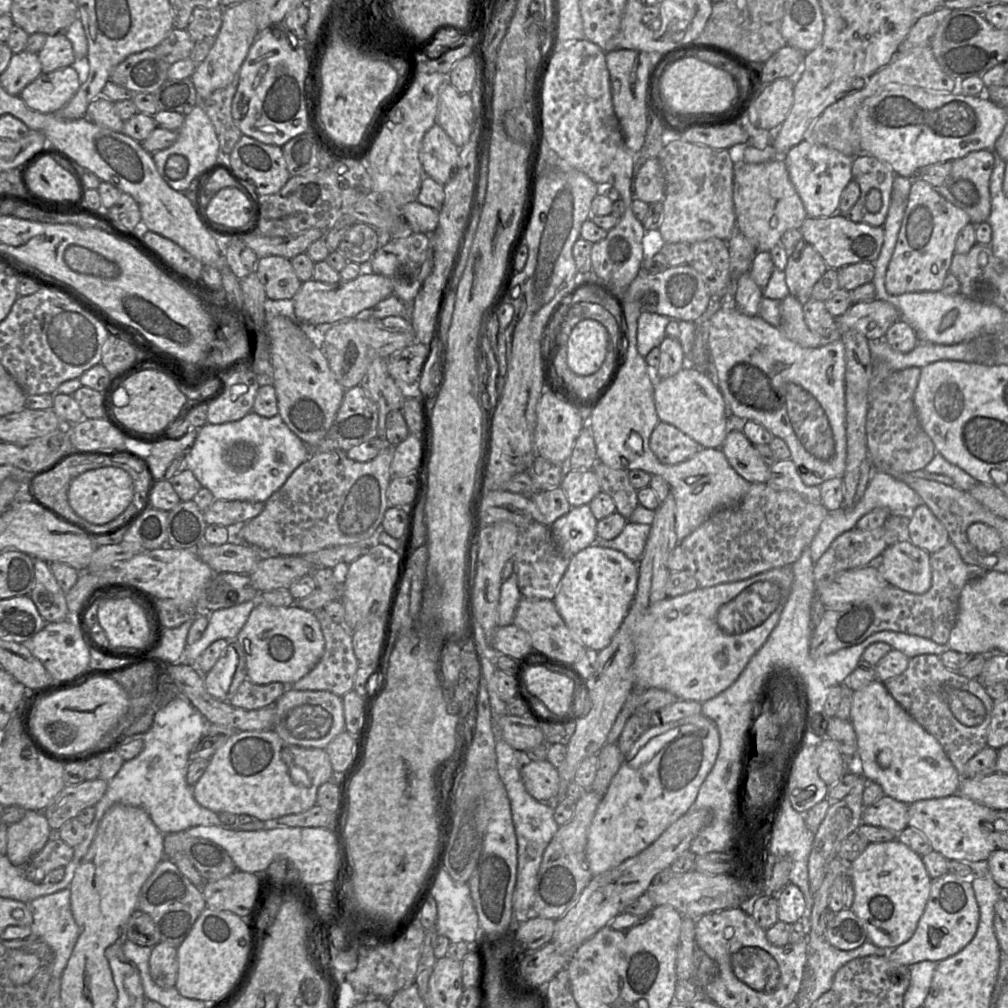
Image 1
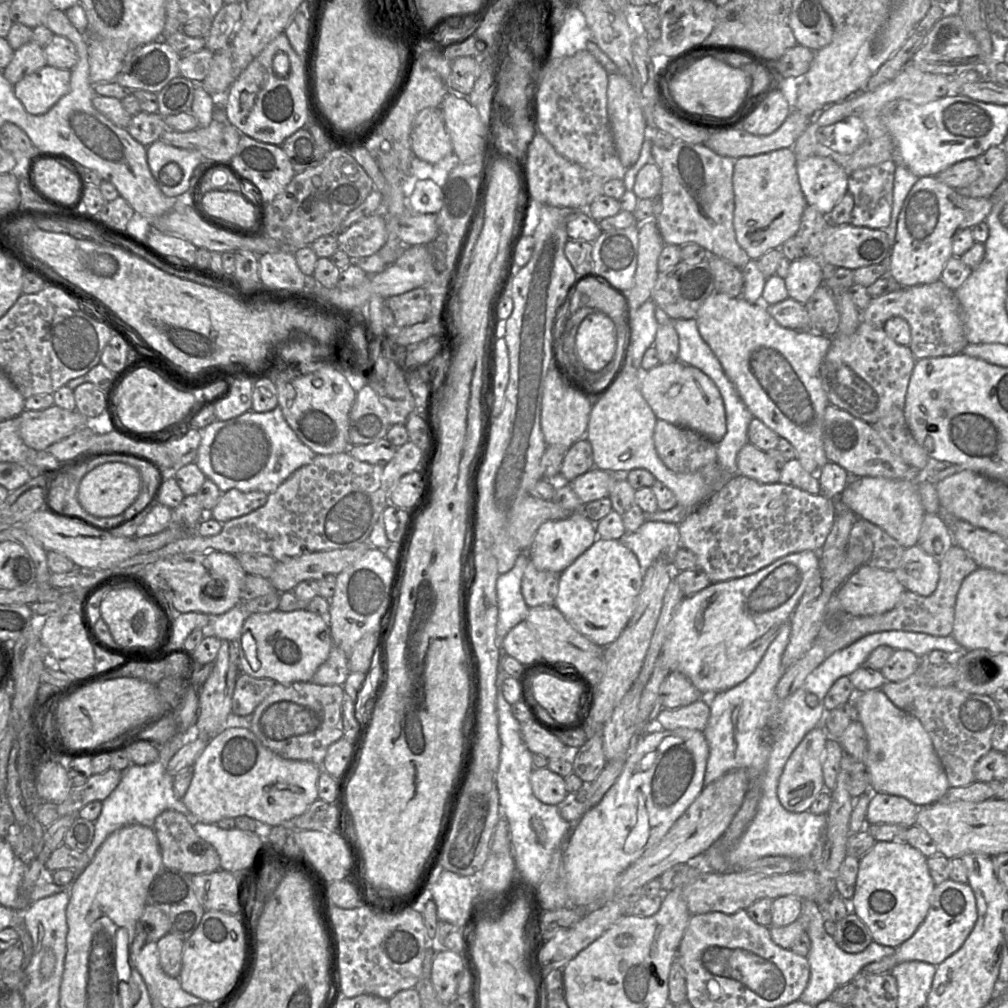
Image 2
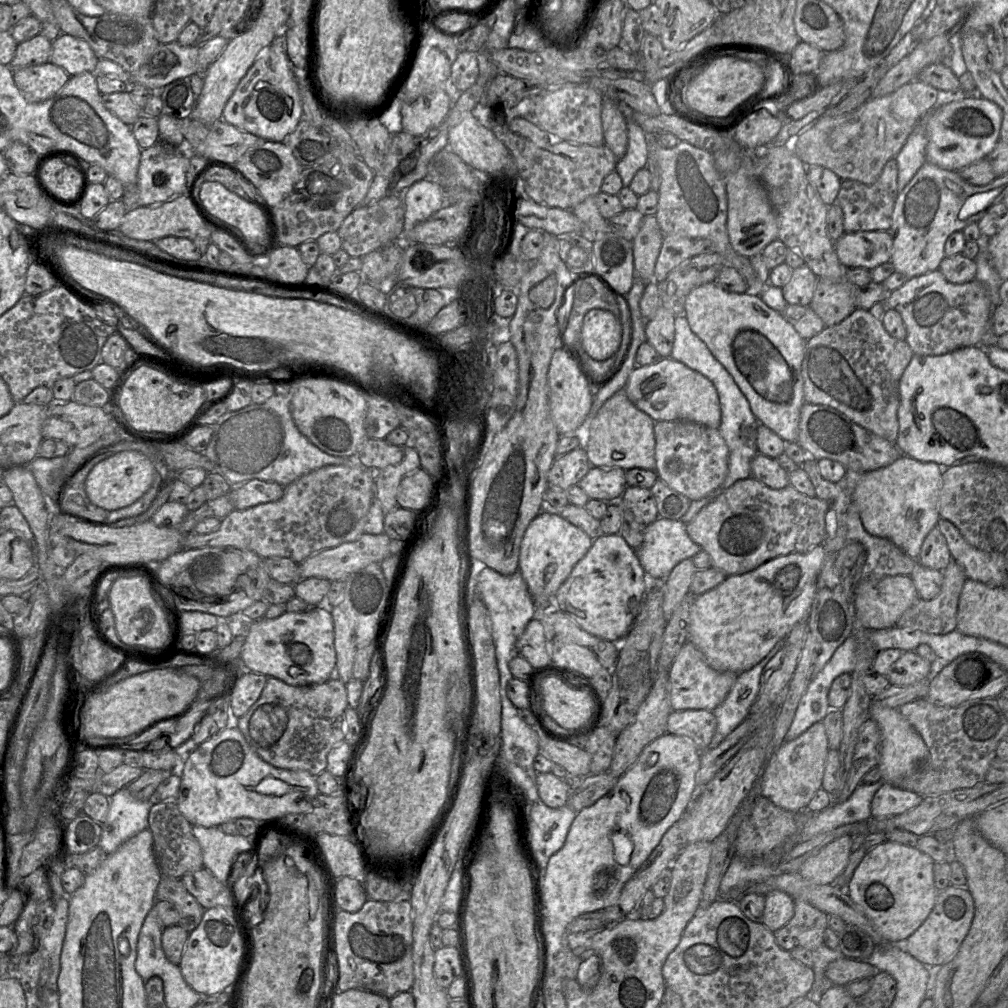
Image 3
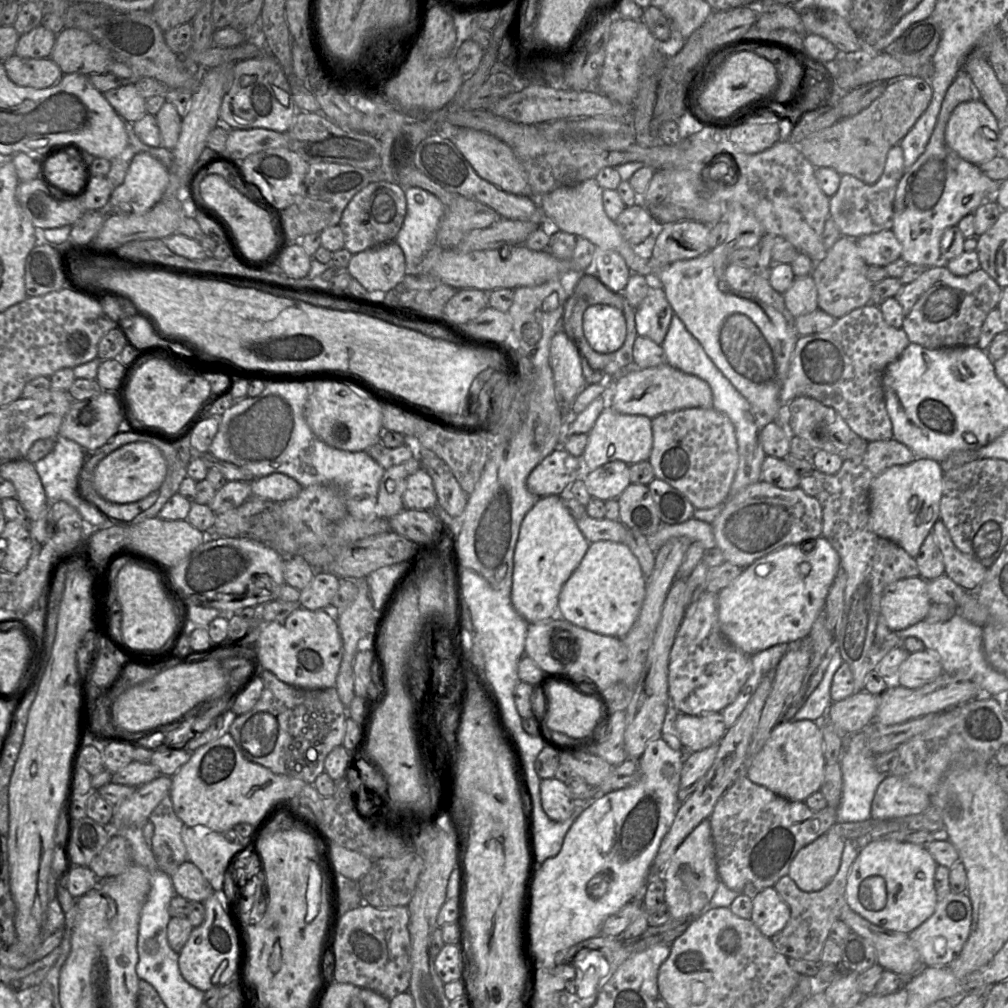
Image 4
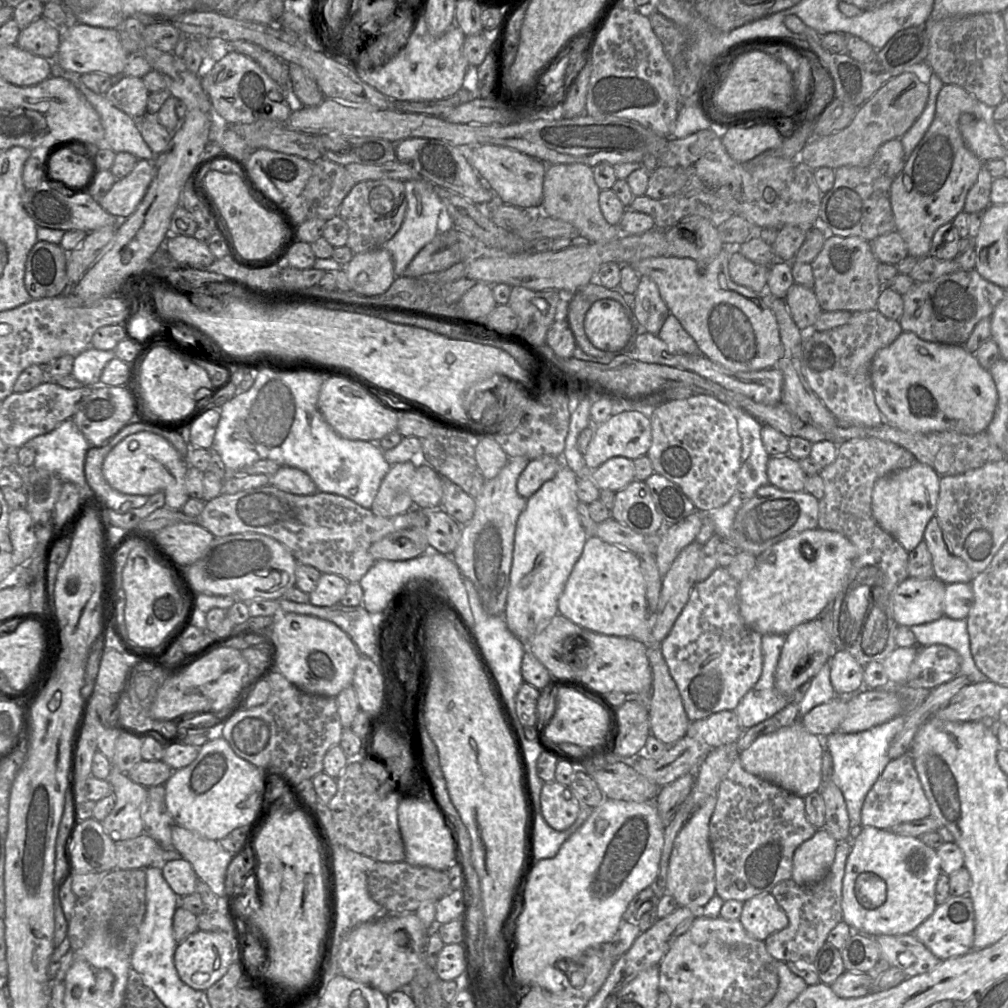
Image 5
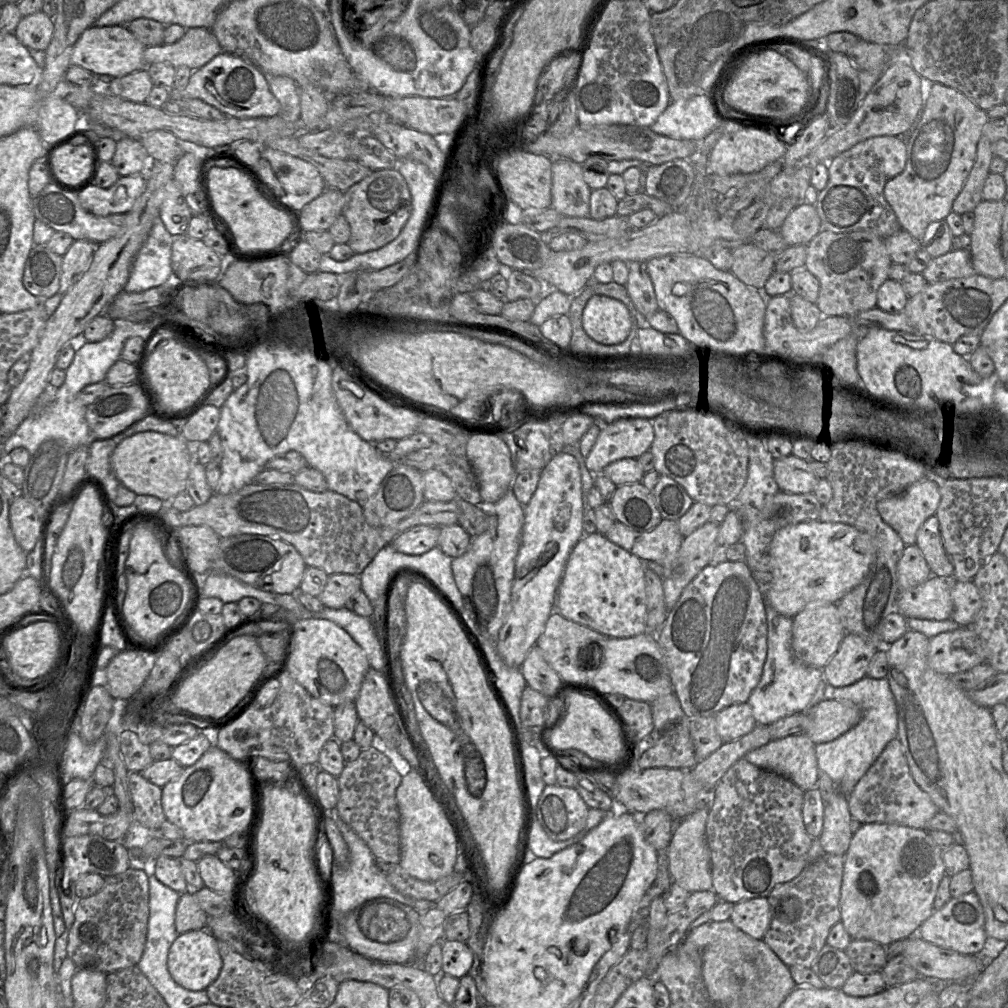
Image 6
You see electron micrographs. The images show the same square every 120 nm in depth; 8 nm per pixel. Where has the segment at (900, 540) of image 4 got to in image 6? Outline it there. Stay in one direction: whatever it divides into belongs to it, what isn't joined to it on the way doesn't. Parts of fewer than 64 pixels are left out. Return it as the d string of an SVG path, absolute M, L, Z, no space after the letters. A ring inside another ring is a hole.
M920 480L902 494L879 501L877 510L905 545L914 545L918 529L930 516L935 515L940 500L941 481Z

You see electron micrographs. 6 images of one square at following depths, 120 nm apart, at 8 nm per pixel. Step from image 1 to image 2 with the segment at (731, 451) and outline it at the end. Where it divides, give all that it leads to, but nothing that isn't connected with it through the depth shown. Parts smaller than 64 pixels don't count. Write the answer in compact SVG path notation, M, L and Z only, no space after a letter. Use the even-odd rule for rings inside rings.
M751 443L745 444L737 455L737 472L762 484L779 482L780 470L767 453Z

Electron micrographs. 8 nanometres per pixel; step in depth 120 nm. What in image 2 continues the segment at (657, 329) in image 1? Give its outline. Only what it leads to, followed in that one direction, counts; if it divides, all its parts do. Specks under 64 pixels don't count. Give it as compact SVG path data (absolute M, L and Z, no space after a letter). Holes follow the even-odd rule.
M649 299L631 313L630 358L636 368L640 368L645 351L653 346L659 323L655 318L654 302Z

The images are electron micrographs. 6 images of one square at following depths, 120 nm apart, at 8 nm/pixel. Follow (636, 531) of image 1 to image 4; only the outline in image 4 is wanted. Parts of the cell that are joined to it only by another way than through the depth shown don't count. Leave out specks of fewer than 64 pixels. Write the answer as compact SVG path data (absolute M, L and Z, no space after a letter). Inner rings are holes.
M694 517L681 524L661 524L653 537L649 538L655 552L670 538L687 538L690 542L699 541L705 549L716 547L716 540L709 523Z

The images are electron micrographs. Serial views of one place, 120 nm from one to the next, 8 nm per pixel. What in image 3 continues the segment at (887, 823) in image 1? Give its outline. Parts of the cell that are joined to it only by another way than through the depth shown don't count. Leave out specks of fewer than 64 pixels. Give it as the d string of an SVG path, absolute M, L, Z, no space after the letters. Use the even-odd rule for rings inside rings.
M884 783L874 794L871 803L873 818L886 818L902 814L921 803L919 794L897 785Z

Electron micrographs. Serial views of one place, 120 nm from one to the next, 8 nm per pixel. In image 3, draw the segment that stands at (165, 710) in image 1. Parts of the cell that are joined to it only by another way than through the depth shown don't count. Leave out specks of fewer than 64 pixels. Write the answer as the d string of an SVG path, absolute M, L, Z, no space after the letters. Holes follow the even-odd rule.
M127 787L110 797L110 807L102 823L98 846L107 854L115 852L125 841L149 828L151 800L134 798Z

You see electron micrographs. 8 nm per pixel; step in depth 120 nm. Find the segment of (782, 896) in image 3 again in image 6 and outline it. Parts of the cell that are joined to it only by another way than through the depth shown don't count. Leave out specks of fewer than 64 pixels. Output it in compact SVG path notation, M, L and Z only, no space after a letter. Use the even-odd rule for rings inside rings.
M754 898L735 904L729 921L748 936L763 940L771 922L768 899Z

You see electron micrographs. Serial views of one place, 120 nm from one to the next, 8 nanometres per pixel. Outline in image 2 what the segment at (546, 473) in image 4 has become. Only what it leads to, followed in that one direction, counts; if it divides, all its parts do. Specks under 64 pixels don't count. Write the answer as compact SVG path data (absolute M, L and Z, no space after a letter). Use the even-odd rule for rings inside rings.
M583 437L567 449L560 469L559 479L551 481L571 482L576 477L584 474L593 467L594 467L594 461L593 461L592 446L589 440L586 437Z

